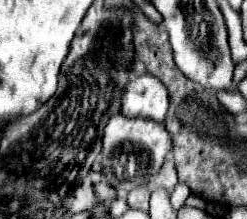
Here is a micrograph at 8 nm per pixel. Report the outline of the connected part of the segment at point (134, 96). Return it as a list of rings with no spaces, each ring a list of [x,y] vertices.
[[[149,73],[133,77],[121,99],[121,113],[125,117],[143,117],[159,123],[165,119],[167,107],[169,95],[165,85]]]

